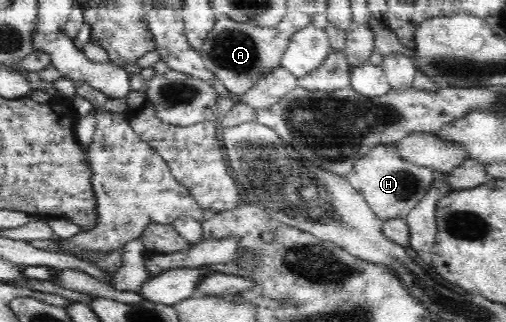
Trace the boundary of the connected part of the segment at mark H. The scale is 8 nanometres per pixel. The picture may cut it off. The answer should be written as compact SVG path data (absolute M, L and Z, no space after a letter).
M392 143L374 146L363 158L360 158L347 174L351 186L358 190L371 210L382 220L405 219L421 202L425 193L432 188L435 171L426 166L413 165L394 152Z

